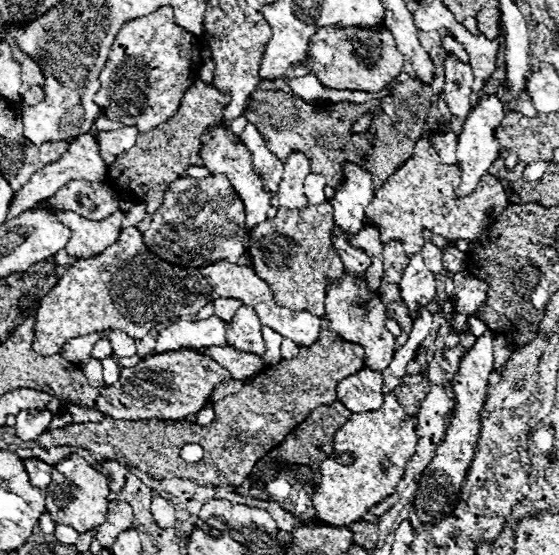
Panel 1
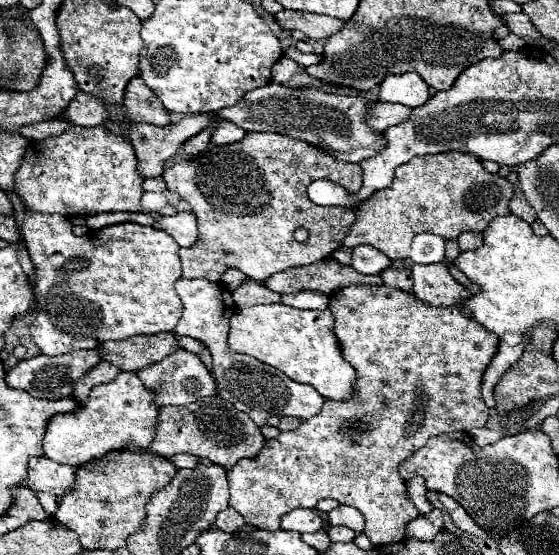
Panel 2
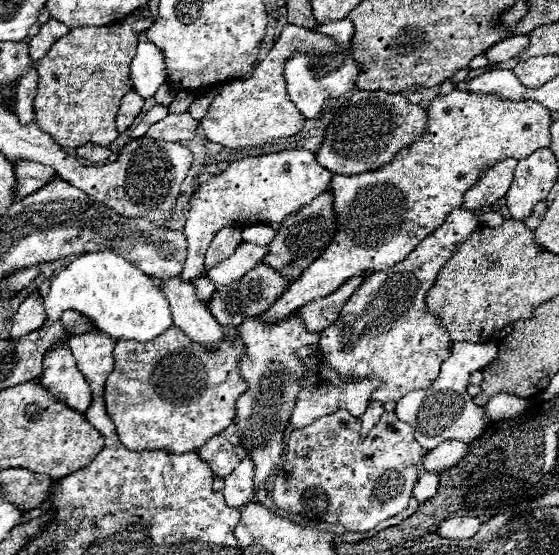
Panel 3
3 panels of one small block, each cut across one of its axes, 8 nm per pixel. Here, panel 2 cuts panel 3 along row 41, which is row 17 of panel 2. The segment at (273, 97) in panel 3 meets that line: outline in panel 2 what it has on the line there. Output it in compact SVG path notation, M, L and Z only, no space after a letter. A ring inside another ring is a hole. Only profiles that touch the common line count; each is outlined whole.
M288 10L278 12L276 22L286 30L300 30L312 40L330 38L344 26L344 22L332 16L320 16L320 14L308 14L308 12L288 12Z

